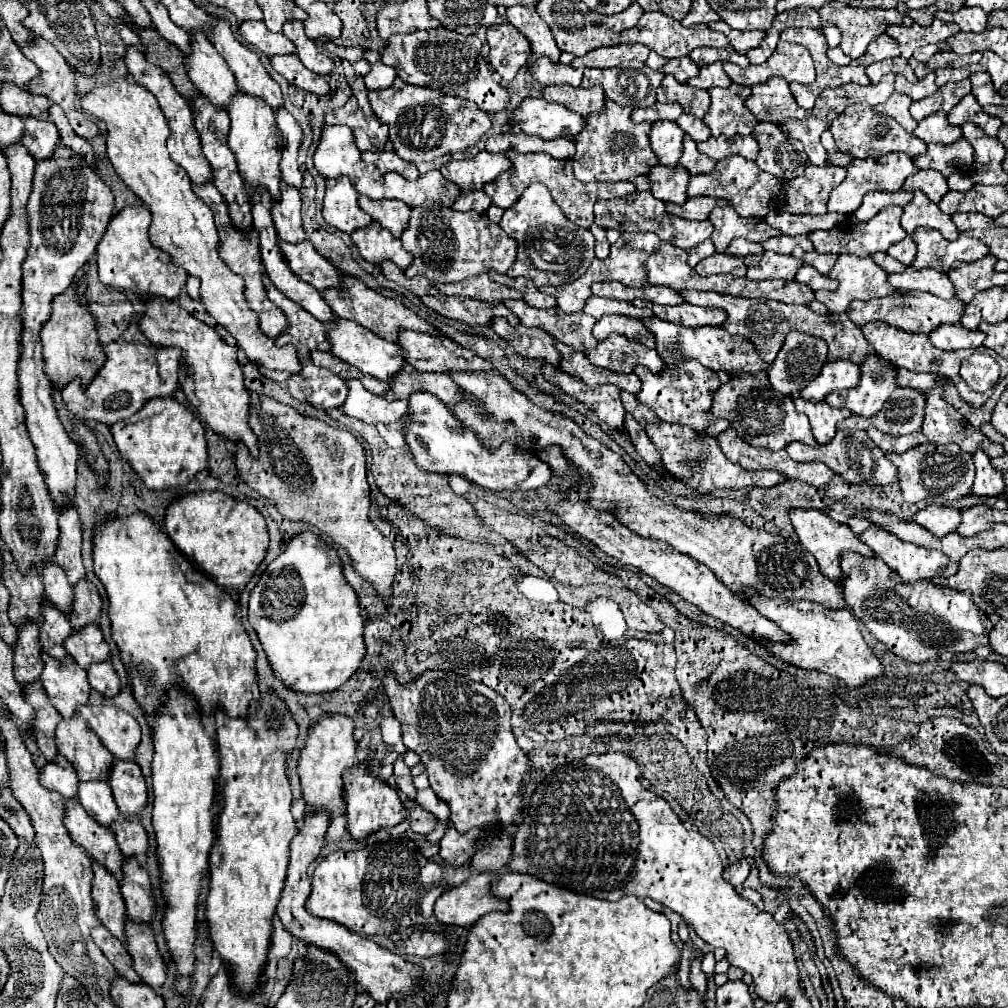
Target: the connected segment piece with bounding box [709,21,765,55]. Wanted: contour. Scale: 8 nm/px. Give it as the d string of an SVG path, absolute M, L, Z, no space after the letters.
M717 21L717 23L711 23L709 25L711 29L715 31L721 31L727 35L731 47L737 51L737 53L747 53L749 49L755 49L757 45L761 45L765 33L763 31L739 31L739 29L733 29L731 25L727 25L725 21Z

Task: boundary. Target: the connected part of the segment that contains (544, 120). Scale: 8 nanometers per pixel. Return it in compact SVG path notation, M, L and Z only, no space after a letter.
M525 97L511 113L509 121L523 133L539 135L541 139L555 139L565 127L571 127L569 135L575 137L585 125L585 119L581 119L577 113L559 103L545 101L543 97Z

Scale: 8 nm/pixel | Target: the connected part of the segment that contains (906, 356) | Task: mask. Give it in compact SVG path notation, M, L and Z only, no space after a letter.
M873 321L873 323L869 323L869 325L863 325L863 335L865 335L865 339L873 345L873 349L875 349L881 357L893 361L893 363L899 365L899 367L909 369L909 371L917 371L917 373L921 373L921 371L929 373L929 371L931 371L931 373L945 375L947 379L951 379L951 381L955 383L955 387L957 387L961 399L963 399L967 405L973 405L973 409L981 407L981 405L987 401L988 397L985 396L985 393L977 393L977 391L969 389L967 383L965 383L965 381L961 379L961 375L959 375L959 367L961 367L963 357L969 357L969 355L973 353L973 349L941 351L941 349L937 349L937 347L931 345L931 341L929 341L927 335L913 335L913 333L903 331L903 329L885 325L883 321Z

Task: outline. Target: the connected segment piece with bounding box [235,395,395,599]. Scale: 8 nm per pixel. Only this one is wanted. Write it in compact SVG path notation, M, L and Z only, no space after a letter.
M259 395L257 403L249 409L249 421L253 423L253 433L259 439L259 457L249 457L249 449L245 445L235 445L235 465L239 475L261 495L275 503L277 511L291 521L305 521L317 527L323 535L331 537L337 545L349 551L353 567L359 575L373 583L379 597L391 597L391 583L395 577L395 551L393 543L375 529L369 521L369 483L367 483L367 467L365 467L365 449L345 429L335 429L315 417L307 417L297 413L293 407L287 407L271 397Z

